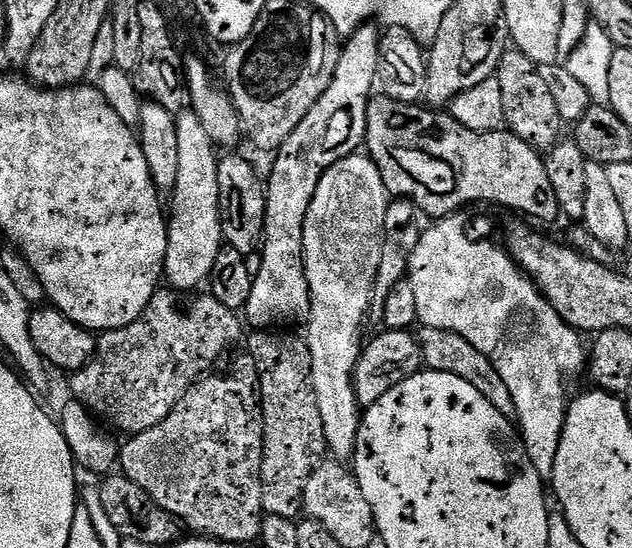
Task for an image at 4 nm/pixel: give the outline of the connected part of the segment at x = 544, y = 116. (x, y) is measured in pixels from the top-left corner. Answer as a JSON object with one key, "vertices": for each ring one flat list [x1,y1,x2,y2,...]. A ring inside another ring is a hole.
{"vertices":[[508,49,503,59,499,61,497,81,503,97,503,117,506,129,540,152,555,146,560,141,559,133,565,129,565,123,536,65,519,50]]}

